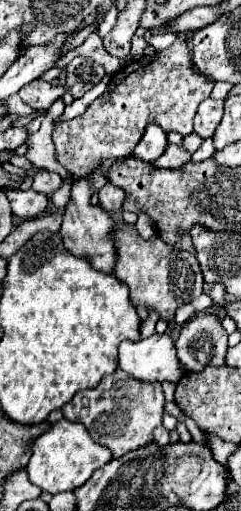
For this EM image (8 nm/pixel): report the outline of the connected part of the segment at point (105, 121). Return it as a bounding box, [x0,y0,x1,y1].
[54,39,214,177]

